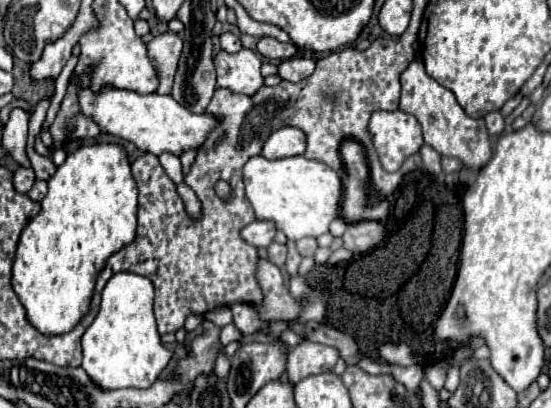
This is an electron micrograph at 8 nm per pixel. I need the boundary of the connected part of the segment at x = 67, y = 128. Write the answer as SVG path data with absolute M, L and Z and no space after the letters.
M69 84L69 88L67 88L61 110L57 112L57 118L55 118L53 126L51 126L51 134L53 134L53 146L55 148L63 146L67 140L95 138L95 136L101 134L99 126L95 126L93 120L89 120L89 118L85 118L81 114L73 84Z

